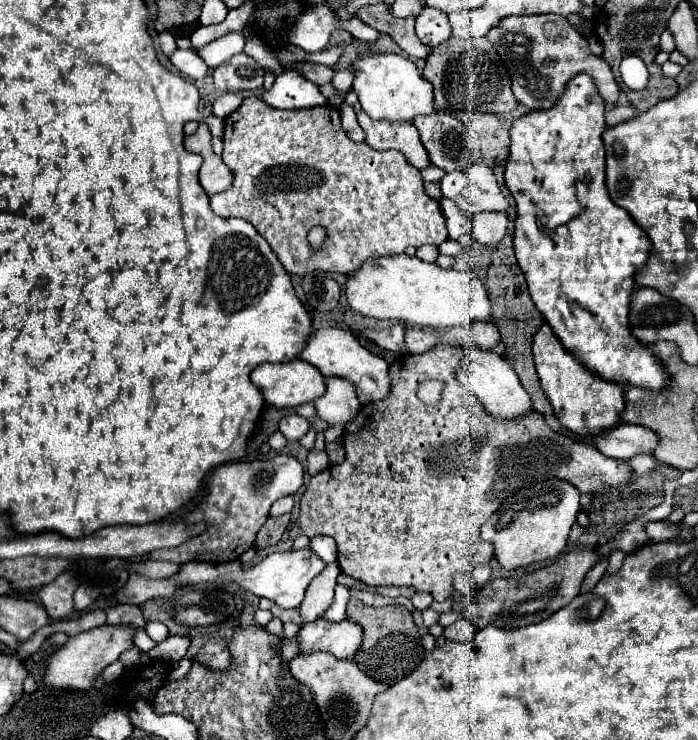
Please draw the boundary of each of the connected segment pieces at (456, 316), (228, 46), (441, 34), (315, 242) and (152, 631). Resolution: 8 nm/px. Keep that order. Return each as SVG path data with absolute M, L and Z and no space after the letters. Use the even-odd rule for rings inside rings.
M388 256L368 260L354 276L348 276L346 296L352 310L380 320L398 320L406 326L418 328L450 328L470 322L490 322L492 304L486 286L474 272L462 272L454 268L440 268L430 262L422 262L416 256Z
M230 32L210 44L206 44L204 48L198 50L198 54L206 60L208 66L216 68L220 66L224 60L228 60L230 56L234 54L240 54L244 50L244 44L246 44L246 38L242 32Z
M422 10L416 18L416 36L430 46L438 46L450 38L448 16L440 10Z
M320 226L312 228L312 232L308 234L308 244L310 244L310 248L312 248L314 252L324 244L324 240L326 240L326 232L324 232L324 228L320 228Z
M150 622L150 624L146 626L146 634L148 634L152 640L162 642L162 640L166 640L166 638L170 636L170 630L168 630L166 624L154 624L154 622Z

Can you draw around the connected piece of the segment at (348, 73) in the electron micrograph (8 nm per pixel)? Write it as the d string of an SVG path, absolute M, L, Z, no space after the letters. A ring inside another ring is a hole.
M350 68L340 70L340 72L336 72L336 76L334 76L334 88L336 88L340 94L346 94L346 92L352 88L352 82L354 82L354 72L352 72Z

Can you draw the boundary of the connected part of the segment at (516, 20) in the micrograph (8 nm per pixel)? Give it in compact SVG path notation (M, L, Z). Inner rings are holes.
M542 14L542 16L508 16L496 28L492 28L486 36L492 46L500 52L510 78L512 92L520 104L530 110L548 110L552 108L572 76L588 74L592 76L598 94L606 104L616 104L620 88L604 62L602 56L594 56L588 48L588 42L582 34L578 34L564 16L558 14Z

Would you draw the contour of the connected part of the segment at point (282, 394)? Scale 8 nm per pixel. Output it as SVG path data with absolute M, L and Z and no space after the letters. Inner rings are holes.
M296 358L292 362L284 362L284 364L260 364L252 374L250 380L258 386L258 390L262 392L264 400L276 408L298 408L302 404L308 402L316 402L324 392L326 392L326 382L324 376L308 362Z

